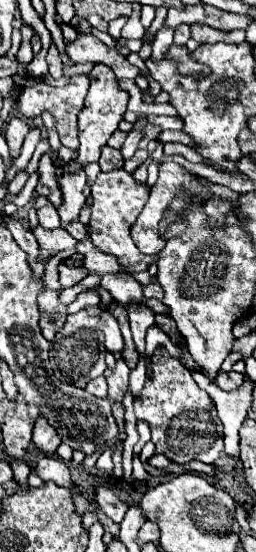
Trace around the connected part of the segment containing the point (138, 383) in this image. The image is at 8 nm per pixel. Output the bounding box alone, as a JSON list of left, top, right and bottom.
[129,357,146,397]

